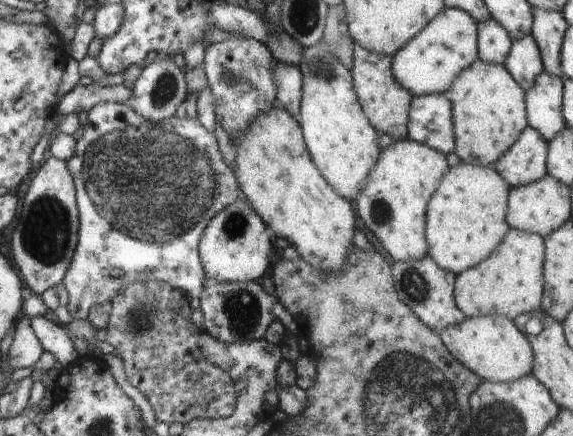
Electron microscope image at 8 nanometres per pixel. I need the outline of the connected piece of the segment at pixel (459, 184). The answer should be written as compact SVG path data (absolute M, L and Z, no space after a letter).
M463 161L450 167L440 179L440 187L431 196L426 215L426 240L428 255L451 273L463 274L465 270L474 268L481 260L493 253L493 250L504 241L510 225L506 220L508 210L508 193L510 185L491 166L476 166Z

